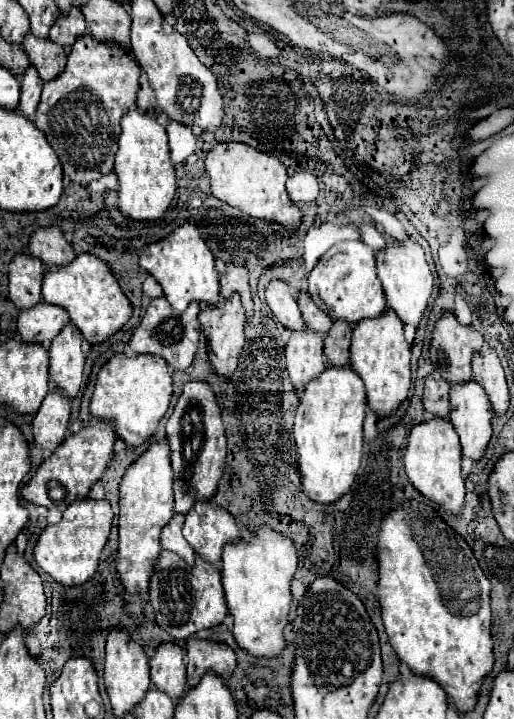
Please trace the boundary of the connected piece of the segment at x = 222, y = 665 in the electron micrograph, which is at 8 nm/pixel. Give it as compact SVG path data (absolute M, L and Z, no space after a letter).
M198 634L184 640L186 646L186 662L188 662L188 686L196 686L200 682L200 676L208 670L216 674L232 674L236 666L234 650L226 644L218 644L214 640L204 640Z

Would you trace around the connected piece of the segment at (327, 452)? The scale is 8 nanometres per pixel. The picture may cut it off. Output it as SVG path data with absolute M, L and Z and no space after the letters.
M348 364L344 368L334 368L326 366L324 372L316 378L310 380L302 392L300 406L296 410L294 418L294 440L296 440L296 450L298 450L298 470L302 476L302 486L304 492L316 500L316 502L334 502L342 494L346 494L356 478L356 472L360 468L360 458L362 458L362 422L364 422L364 412L366 412L366 390L364 382L360 376L354 372L354 368Z

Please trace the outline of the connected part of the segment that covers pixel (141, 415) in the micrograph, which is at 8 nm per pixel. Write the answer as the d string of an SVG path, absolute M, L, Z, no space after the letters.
M112 354L96 378L90 412L96 418L112 420L118 426L120 438L128 446L140 446L158 428L158 420L166 414L172 398L172 378L168 362L152 354Z

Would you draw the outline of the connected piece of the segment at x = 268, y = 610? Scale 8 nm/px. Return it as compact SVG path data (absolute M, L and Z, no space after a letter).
M258 526L222 552L222 586L228 610L234 616L234 638L240 648L254 656L278 656L284 648L284 626L290 614L290 580L296 572L298 554L288 534Z

